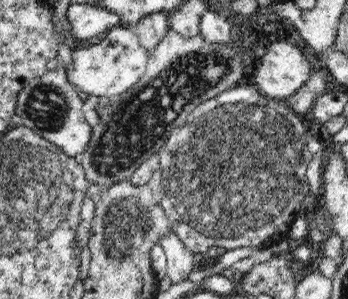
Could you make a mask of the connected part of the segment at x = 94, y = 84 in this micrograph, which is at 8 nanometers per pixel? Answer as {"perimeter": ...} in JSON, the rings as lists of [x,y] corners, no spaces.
{"perimeter":[[[111,27],[106,34],[107,36],[98,44],[81,46],[81,48],[70,46],[73,66],[66,70],[66,75],[77,91],[103,98],[120,98],[144,76],[149,52],[140,44],[139,37],[129,28]]]}

